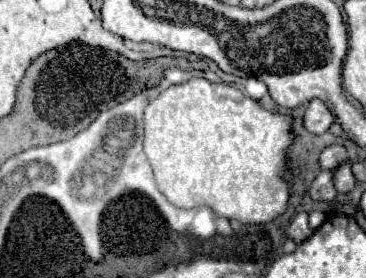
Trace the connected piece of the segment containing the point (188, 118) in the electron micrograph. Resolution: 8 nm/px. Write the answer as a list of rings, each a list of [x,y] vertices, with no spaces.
[[[191,79],[165,89],[145,109],[145,155],[155,173],[159,191],[179,209],[209,207],[217,217],[245,225],[261,225],[277,219],[289,203],[291,187],[285,181],[289,147],[295,141],[293,117],[263,109],[257,101],[245,97],[227,83],[209,83]]]

